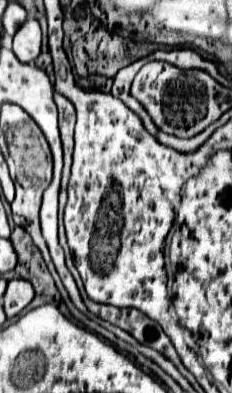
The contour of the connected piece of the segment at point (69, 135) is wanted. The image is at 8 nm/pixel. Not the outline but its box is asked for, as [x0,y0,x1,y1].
[54,92,76,212]

